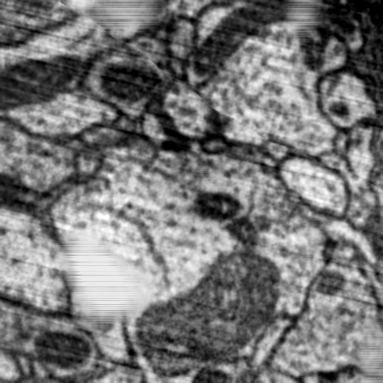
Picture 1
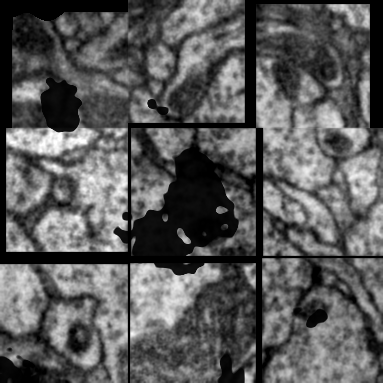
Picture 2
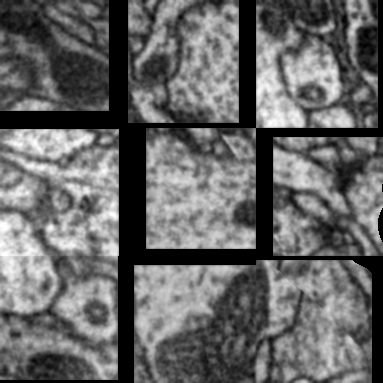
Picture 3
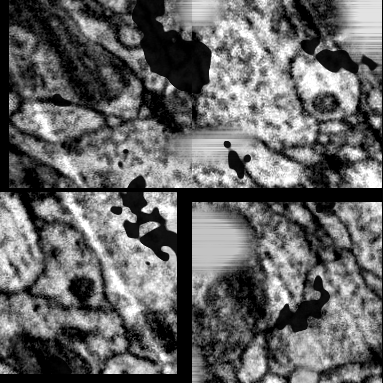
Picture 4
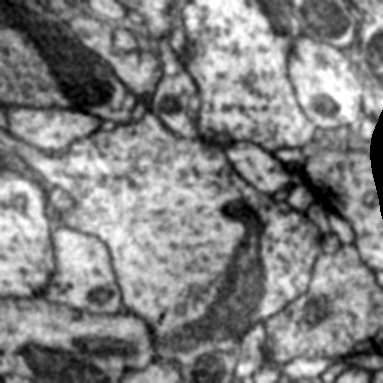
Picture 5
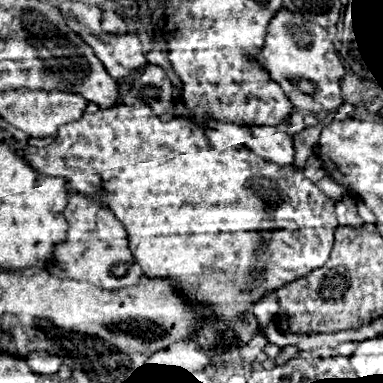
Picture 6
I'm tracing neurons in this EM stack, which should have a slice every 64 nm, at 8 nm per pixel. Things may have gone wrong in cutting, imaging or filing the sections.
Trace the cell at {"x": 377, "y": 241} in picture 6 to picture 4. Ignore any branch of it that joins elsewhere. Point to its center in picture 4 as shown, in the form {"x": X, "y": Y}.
{"x": 341, "y": 322}

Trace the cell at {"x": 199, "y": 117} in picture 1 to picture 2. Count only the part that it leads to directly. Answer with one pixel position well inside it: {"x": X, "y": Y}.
{"x": 175, "y": 142}

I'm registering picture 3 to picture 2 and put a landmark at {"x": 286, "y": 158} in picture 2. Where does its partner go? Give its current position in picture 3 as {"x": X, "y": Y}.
{"x": 263, "y": 113}

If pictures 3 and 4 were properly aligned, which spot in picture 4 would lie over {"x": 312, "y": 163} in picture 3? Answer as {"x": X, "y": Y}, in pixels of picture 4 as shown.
{"x": 305, "y": 164}

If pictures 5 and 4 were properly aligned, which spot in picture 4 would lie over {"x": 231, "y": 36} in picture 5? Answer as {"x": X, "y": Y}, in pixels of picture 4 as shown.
{"x": 230, "y": 32}

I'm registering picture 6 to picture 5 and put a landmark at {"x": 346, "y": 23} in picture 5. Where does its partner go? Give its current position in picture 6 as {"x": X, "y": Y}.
{"x": 330, "y": 4}

